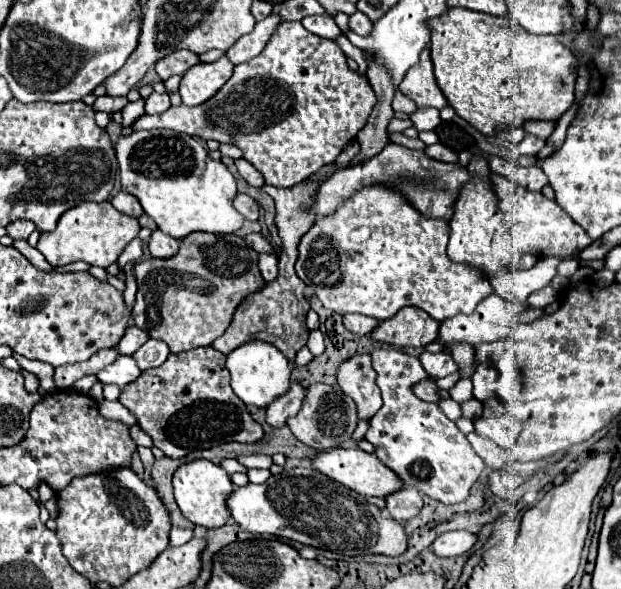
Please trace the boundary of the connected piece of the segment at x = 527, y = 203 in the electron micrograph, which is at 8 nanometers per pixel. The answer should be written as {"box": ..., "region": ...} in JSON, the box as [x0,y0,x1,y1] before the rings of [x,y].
{"box":[491,174,593,264],"region":[[[491,174],[491,182],[499,198],[499,208],[503,210],[503,219],[509,224],[509,240],[505,252],[511,254],[513,264],[517,264],[525,254],[533,254],[537,260],[545,256],[573,258],[593,242],[587,232],[555,200],[545,198],[541,192],[523,190],[505,176]]]}

